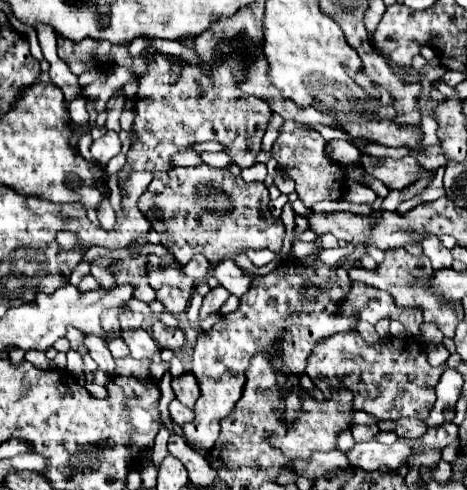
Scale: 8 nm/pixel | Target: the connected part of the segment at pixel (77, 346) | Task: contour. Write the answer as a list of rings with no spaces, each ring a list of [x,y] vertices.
[[[68,328],[66,330],[66,338],[68,338],[68,342],[70,342],[70,348],[72,350],[76,350],[80,356],[84,356],[86,354],[86,348],[84,348],[84,344],[82,344],[82,332],[78,332],[76,328]]]

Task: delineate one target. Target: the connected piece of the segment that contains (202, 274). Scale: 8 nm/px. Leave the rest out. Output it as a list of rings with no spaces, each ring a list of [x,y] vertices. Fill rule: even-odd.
[[[194,256],[186,266],[184,266],[184,272],[192,278],[192,280],[204,280],[206,276],[208,276],[208,272],[210,272],[210,268],[212,268],[212,264],[204,258],[204,256]]]

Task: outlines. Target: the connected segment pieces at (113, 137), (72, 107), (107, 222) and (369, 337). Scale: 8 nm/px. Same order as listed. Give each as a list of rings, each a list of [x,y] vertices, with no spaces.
[[[108,130],[100,140],[92,142],[90,152],[92,152],[92,156],[94,156],[102,166],[106,166],[108,160],[120,152],[120,140],[118,140],[118,134],[112,132],[112,130]]]
[[[78,98],[78,100],[72,100],[70,104],[68,104],[68,112],[70,112],[70,118],[74,120],[74,122],[86,122],[89,120],[88,110],[86,110],[86,102],[82,100],[82,98]]]
[[[109,193],[106,198],[103,199],[103,201],[100,203],[100,205],[97,208],[97,215],[98,219],[101,223],[101,227],[110,232],[113,230],[115,223],[116,223],[116,216],[113,208],[110,205],[109,202]]]
[[[358,321],[356,329],[369,344],[374,344],[380,340],[374,325],[368,322]]]

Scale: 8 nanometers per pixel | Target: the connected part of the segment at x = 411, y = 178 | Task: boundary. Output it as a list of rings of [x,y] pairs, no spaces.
[[[362,154],[360,164],[367,174],[382,180],[390,191],[402,190],[402,188],[418,182],[420,178],[430,176],[430,172],[424,170],[422,164],[414,156],[393,160],[388,157],[376,158]]]

